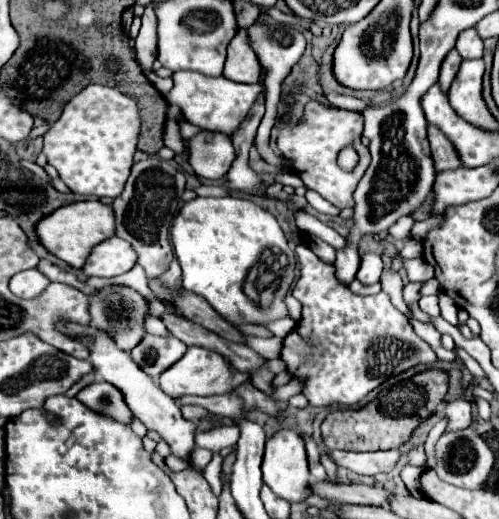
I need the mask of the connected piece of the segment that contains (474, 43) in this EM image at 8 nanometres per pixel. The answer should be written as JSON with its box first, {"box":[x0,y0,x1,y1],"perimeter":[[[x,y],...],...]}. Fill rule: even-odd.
{"box":[456,28,482,60],"perimeter":[[[474,28],[462,32],[456,40],[456,50],[460,52],[460,56],[464,60],[474,60],[474,58],[482,58],[482,40],[476,34]]]}

